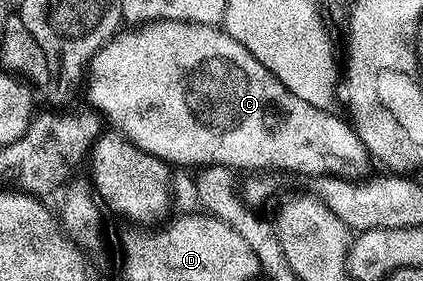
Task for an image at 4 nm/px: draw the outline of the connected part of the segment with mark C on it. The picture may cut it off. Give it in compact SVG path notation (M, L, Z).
M149 21L140 24L138 27L131 27L126 31L120 31L105 42L95 52L95 56L89 62L89 76L86 78L87 93L91 96L90 108L94 112L107 117L112 121L114 128L128 141L134 145L141 145L149 155L159 157L162 161L175 165L195 165L194 167L206 167L209 165L223 165L232 171L239 169L251 169L247 171L275 171L271 169L284 169L287 173L304 173L308 179L317 177L350 177L352 179L363 179L371 172L373 158L368 153L363 140L356 135L351 127L350 120L338 117L331 113L330 108L322 109L313 107L313 103L305 103L298 95L293 95L281 79L274 77L264 65L258 61L248 49L237 39L233 39L219 25L202 25L196 21Z

